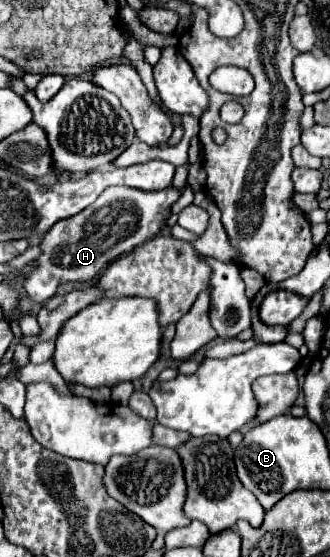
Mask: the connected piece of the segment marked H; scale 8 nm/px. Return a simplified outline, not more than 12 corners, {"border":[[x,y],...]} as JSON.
{"border":[[107,187],[41,239],[27,295],[95,281],[153,239],[181,189]]}

